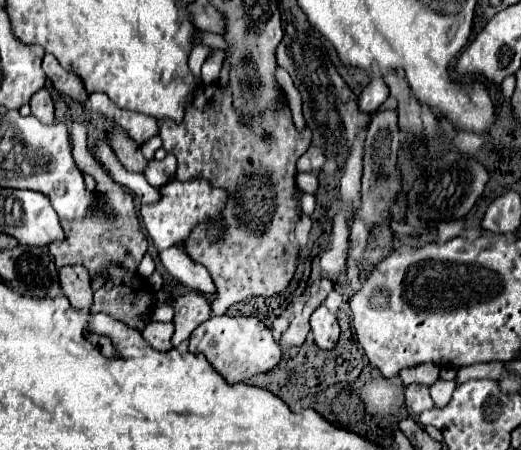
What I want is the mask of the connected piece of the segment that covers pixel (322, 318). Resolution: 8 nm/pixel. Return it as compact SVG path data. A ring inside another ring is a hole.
M321 304L313 314L311 314L311 330L315 336L315 342L323 350L331 350L339 338L339 324L335 314L327 310L325 304Z

